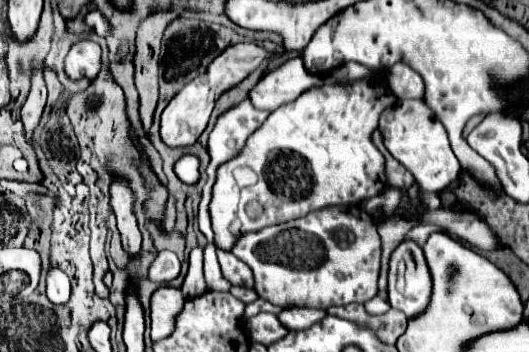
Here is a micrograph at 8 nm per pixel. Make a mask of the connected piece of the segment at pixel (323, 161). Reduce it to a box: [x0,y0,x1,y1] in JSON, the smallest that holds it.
[210,72,396,250]

